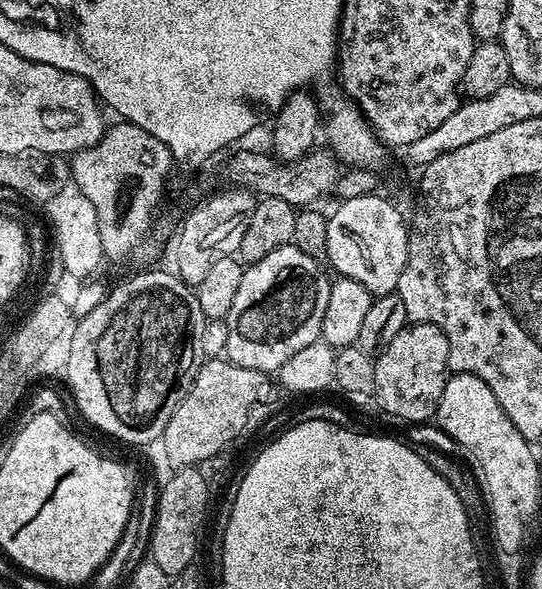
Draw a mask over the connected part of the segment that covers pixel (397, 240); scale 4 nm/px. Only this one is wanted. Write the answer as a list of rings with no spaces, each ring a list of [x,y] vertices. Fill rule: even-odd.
[[[378,194],[356,196],[350,200],[342,199],[341,205],[334,210],[333,216],[327,219],[327,258],[328,267],[337,271],[338,277],[346,276],[359,286],[363,286],[374,298],[379,296],[392,296],[399,286],[399,278],[403,274],[403,266],[407,266],[407,250],[409,249],[408,233],[401,228],[398,219],[400,210],[391,199],[384,200]]]

